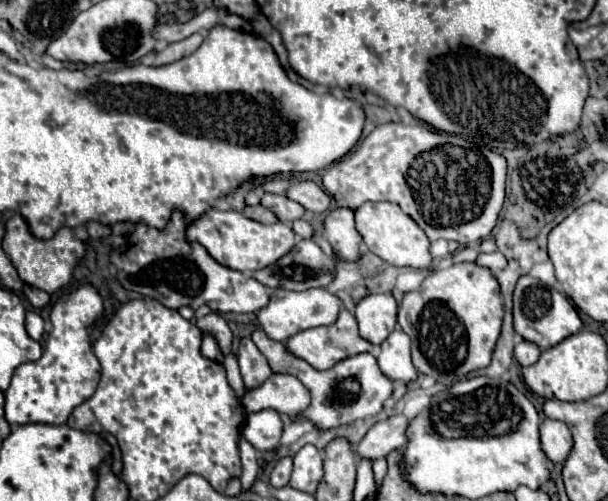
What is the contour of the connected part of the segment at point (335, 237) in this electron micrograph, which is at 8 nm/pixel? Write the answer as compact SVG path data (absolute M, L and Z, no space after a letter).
M333 209L325 219L325 235L331 247L345 261L357 261L361 255L361 235L357 235L351 209Z

